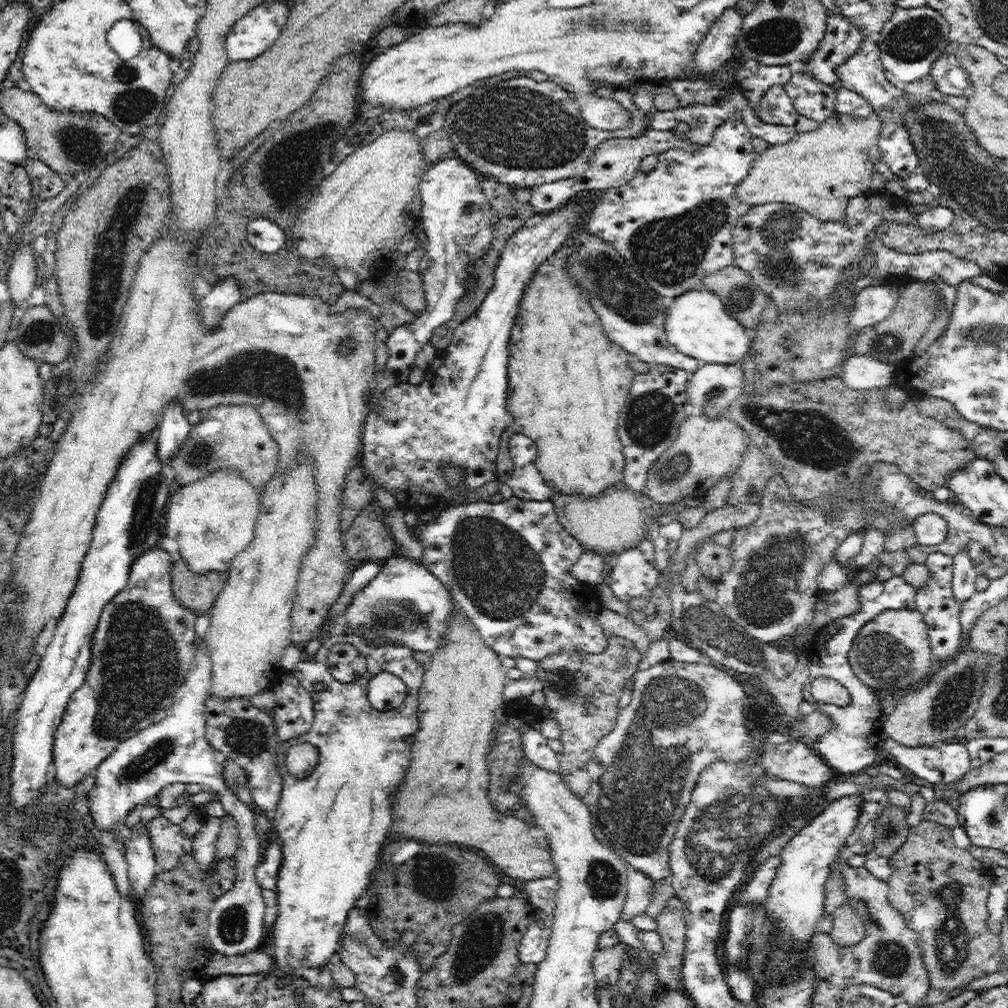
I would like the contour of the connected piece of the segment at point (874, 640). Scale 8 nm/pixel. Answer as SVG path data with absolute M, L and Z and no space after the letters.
M887 609L876 615L870 622L867 622L858 630L856 638L847 654L848 662L864 684L876 688L878 691L882 686L888 686L890 690L898 686L898 690L912 688L918 682L927 682L936 669L934 658L929 647L928 627L922 620L922 613L918 609Z

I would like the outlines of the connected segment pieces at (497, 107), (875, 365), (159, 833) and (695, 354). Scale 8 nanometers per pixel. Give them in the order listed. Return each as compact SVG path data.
M530 77L498 80L478 88L472 98L455 102L445 114L444 130L453 142L456 156L481 177L489 174L498 182L523 187L582 176L589 167L592 152L600 144L600 132L594 130L580 114L580 107L564 87L551 81L537 83Z
M850 354L842 366L842 382L854 390L884 388L896 383L896 366L865 354Z
M160 815L144 827L150 835L159 871L176 868L180 858L193 851L192 838L183 831L181 824L173 824Z
M694 288L672 301L664 329L668 341L676 349L702 364L740 365L746 354L750 354L750 330L744 329L740 320L728 315L722 300L708 289Z

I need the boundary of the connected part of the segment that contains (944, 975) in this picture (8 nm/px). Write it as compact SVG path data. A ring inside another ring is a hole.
M923 820L910 828L908 832L908 839L904 842L904 845L890 858L889 866L892 867L892 874L888 878L888 896L887 899L890 901L890 905L894 909L898 910L908 928L912 931L918 933L920 938L918 938L918 944L922 947L922 963L924 967L928 969L928 977L930 977L930 986L935 986L936 988L944 992L955 992L955 996L966 990L967 986L976 980L978 977L984 975L991 975L994 972L1000 970L1000 964L1002 964L1002 951L1000 951L1000 933L994 933L989 930L988 927L988 909L986 909L986 904L988 904L988 896L990 896L990 887L992 886L994 877L993 871L989 867L982 865L980 860L973 858L972 854L964 848L956 847L953 842L952 830L946 826L937 824L933 821Z

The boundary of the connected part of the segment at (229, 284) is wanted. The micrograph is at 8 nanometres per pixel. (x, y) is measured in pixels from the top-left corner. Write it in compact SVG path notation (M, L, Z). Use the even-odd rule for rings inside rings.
M233 276L224 278L212 285L206 297L199 300L202 323L208 327L221 324L223 317L233 308L237 308L242 301L238 283Z

